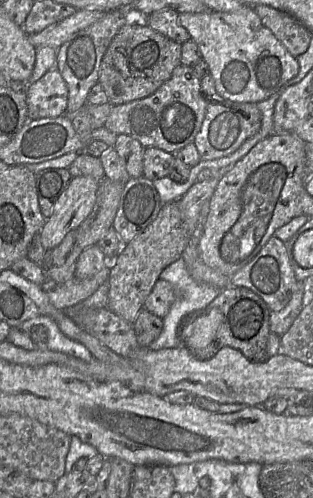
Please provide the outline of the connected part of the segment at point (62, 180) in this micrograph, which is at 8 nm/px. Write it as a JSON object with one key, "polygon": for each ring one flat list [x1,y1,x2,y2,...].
{"polygon":[[48,168,34,173,35,190,40,211,45,219,73,177,67,168]]}

